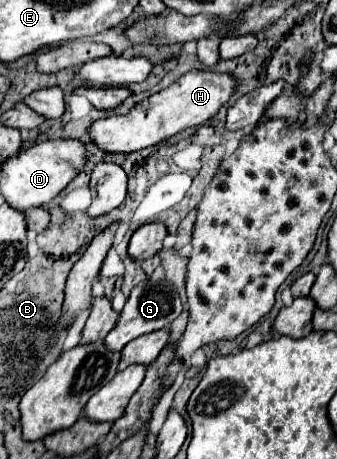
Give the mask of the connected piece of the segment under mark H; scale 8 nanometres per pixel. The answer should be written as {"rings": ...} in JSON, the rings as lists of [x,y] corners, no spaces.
{"rings":[[[193,70],[181,76],[169,88],[145,98],[135,104],[125,116],[111,116],[91,124],[91,140],[107,152],[135,152],[155,146],[191,126],[199,126],[219,112],[219,108],[229,100],[235,88],[235,78],[229,74],[215,74],[205,70]]]}

